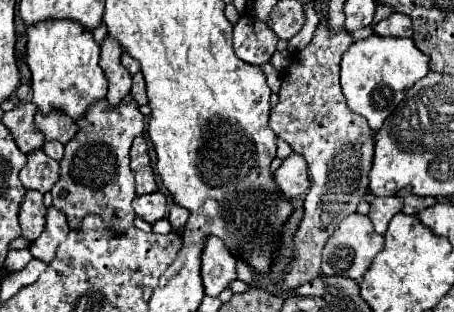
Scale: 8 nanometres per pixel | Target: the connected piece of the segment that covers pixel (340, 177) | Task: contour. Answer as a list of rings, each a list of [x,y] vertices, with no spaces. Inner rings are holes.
[[[322,21],[316,27],[310,45],[300,53],[294,53],[278,93],[280,101],[270,113],[272,131],[282,137],[292,151],[306,159],[312,181],[304,199],[304,217],[294,235],[294,257],[282,281],[276,283],[282,291],[292,291],[320,275],[326,239],[338,229],[340,221],[356,211],[358,201],[368,191],[368,171],[374,151],[372,129],[364,117],[348,111],[340,89],[340,57],[350,43],[354,43],[350,33],[330,33],[326,21]]]

